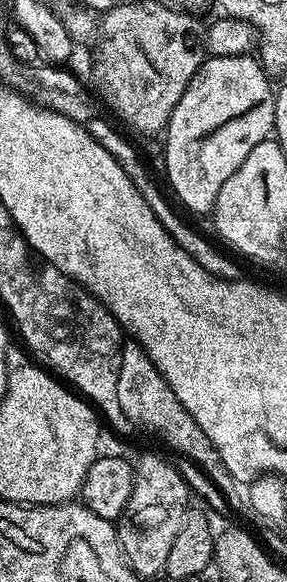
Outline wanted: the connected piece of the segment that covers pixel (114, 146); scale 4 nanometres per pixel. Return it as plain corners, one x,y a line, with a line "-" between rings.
96,117
90,119
85,126
89,133
89,137
93,137
93,141
97,141
97,145
101,145
101,149
105,149
109,153
109,157
113,157
113,161
117,161
117,165
121,165
121,169
125,169
129,181
133,181
133,185
137,185
141,197
145,197
149,209
153,209
157,221
161,221
161,225
169,232
169,234
171,234
171,239
175,243
184,247
185,250
188,251
188,253
190,253
190,255
198,261
209,274
215,275
218,279
240,278
241,271
239,271
238,265
230,259
230,257
232,258
230,254
227,254
228,256
222,255
213,244
206,243
206,241
203,240
193,228
186,227
186,225
175,216
175,211
169,204
167,204
166,197
155,188
154,181
147,176
147,171
143,168
143,163
139,160
139,155
135,152
134,145
131,144
130,141
127,140
109,120
102,119
102,117

